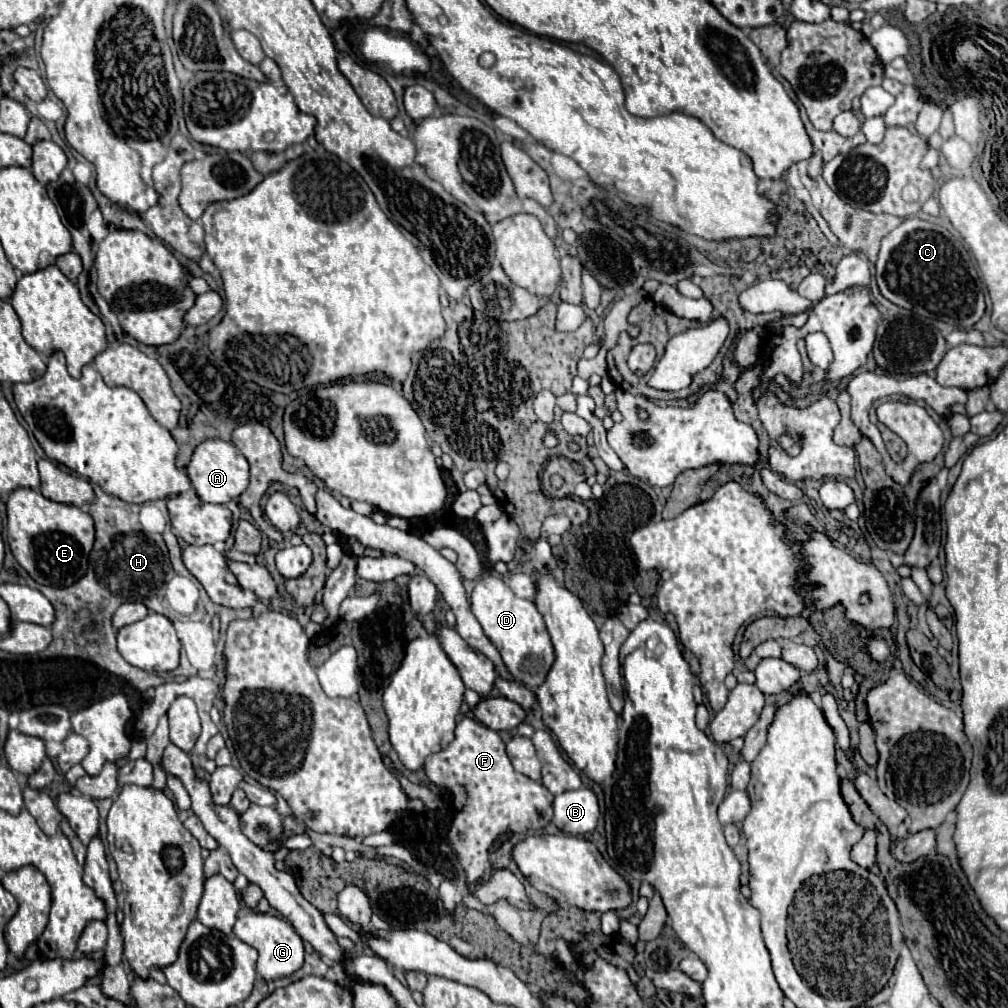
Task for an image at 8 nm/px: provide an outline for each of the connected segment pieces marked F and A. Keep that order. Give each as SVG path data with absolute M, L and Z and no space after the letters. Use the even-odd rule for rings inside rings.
M469 717L457 723L453 743L425 761L425 773L433 783L451 791L455 819L449 829L449 843L461 857L467 879L473 885L473 893L487 905L505 897L515 907L531 907L521 881L513 873L507 869L493 871L489 867L489 847L497 835L507 829L525 833L529 829L547 827L553 819L551 791L527 775L517 773L505 753L505 743L499 733ZM479 879L485 879L487 883L477 885Z
M205 439L193 451L193 457L187 465L187 475L199 495L201 501L207 503L229 503L231 499L239 497L249 485L249 463L241 455L241 451L221 439Z

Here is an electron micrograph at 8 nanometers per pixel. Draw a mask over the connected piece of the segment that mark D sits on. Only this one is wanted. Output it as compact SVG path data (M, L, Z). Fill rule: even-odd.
M487 575L477 581L473 593L471 593L471 611L481 623L485 635L491 639L495 647L503 653L503 661L509 669L509 673L527 685L531 691L535 691L543 681L545 675L555 659L553 645L549 639L549 633L543 623L543 615L537 611L535 603L529 599L517 597L503 579Z

